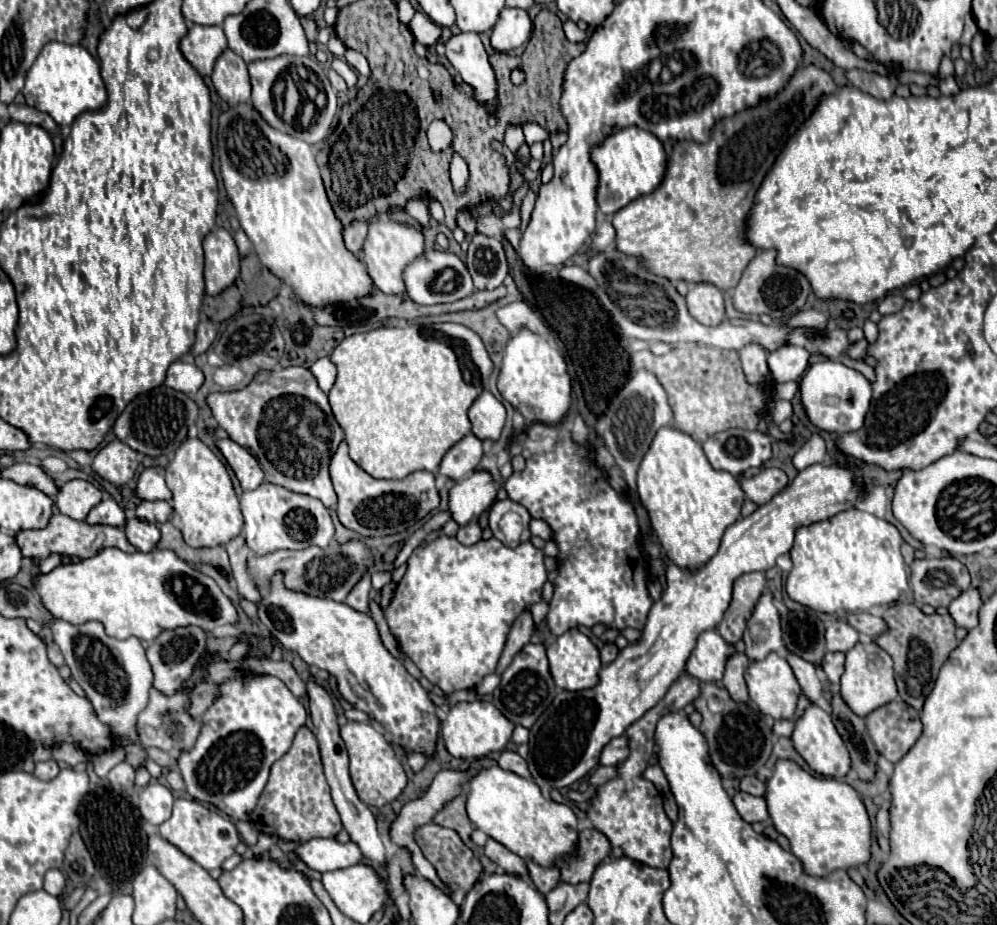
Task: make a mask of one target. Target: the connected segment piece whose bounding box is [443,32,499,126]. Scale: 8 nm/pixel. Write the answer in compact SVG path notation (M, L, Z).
M461 32L457 36L451 36L443 48L445 56L461 74L463 82L473 88L475 100L483 104L489 116L489 124L495 126L499 110L497 80L479 36L473 32Z

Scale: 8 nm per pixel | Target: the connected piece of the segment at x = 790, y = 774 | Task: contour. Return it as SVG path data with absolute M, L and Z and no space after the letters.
M777 760L771 778L765 784L765 800L769 818L779 834L783 834L789 844L791 852L803 862L803 868L811 876L827 876L833 870L847 870L853 866L861 866L869 862L869 846L871 846L871 822L867 810L859 798L859 794L843 780L825 778L805 772L793 760Z

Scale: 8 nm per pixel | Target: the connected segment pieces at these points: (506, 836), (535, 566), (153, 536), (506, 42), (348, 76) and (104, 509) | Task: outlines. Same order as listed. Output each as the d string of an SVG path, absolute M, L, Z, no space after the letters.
M493 764L479 768L467 784L467 816L475 828L521 858L531 858L541 866L551 866L557 856L575 850L579 820L565 804L547 802L533 780L521 778Z
M439 536L427 546L413 550L407 560L407 572L397 584L391 604L383 610L393 636L421 674L445 694L475 688L483 676L493 674L505 646L505 638L513 620L531 604L541 600L541 588L547 580L543 566L543 552L531 542L517 548L507 548L499 540L479 540L473 546L463 546L455 538Z
M135 516L127 520L125 526L127 540L139 550L139 552L153 552L157 548L157 542L161 538L159 528L155 524L149 524L145 520L137 520Z
M505 8L499 14L497 24L491 32L491 46L495 52L509 52L521 46L531 32L531 20L525 10Z
M335 58L335 60L331 62L331 66L333 66L333 70L347 82L349 88L355 86L355 82L357 82L357 74L353 72L353 68L351 68L343 58Z
M105 498L103 502L99 502L93 508L93 512L89 512L85 522L89 522L89 524L109 524L109 526L123 528L125 526L125 512L113 498Z

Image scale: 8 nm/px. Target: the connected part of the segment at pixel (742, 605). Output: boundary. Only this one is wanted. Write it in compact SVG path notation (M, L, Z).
M749 572L735 580L733 584L733 600L717 626L717 632L721 638L729 644L735 644L741 640L745 632L745 624L749 616L753 614L755 602L765 592L765 576L763 572Z

